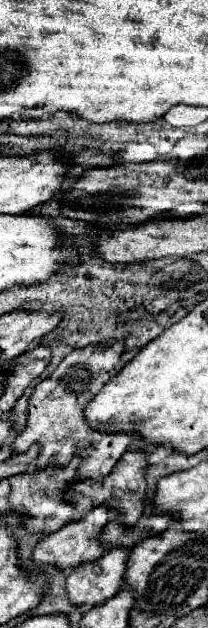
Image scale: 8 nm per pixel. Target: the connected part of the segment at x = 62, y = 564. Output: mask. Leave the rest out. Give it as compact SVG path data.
M94 507L82 521L64 525L62 529L58 529L56 533L46 535L34 549L32 553L32 561L42 567L42 565L54 565L60 571L66 571L68 567L80 567L84 563L92 563L96 559L100 559L106 549L100 543L100 533L104 529L104 525L110 521L110 511L108 507Z

